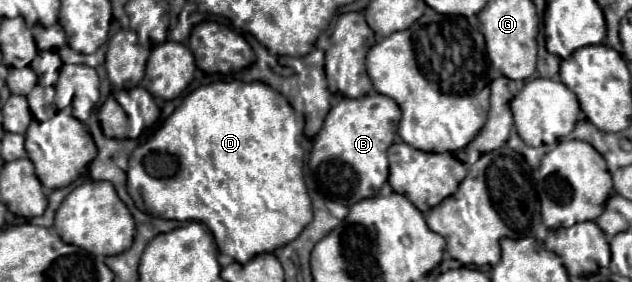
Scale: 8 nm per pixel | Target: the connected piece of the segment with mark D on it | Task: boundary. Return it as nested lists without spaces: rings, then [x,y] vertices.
[[[233,80],[201,86],[145,144],[135,148],[127,170],[128,193],[136,206],[152,216],[207,224],[219,252],[249,262],[255,254],[273,252],[295,240],[311,222],[311,200],[303,182],[303,124],[305,118],[267,84]]]

